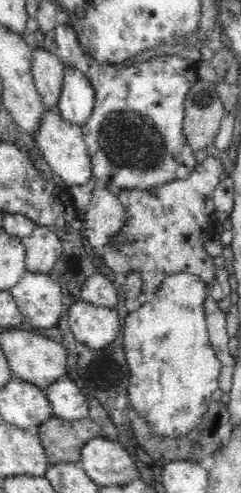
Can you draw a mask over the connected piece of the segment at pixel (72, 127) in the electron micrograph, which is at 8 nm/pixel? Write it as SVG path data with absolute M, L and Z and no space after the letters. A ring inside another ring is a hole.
M47 108L44 119L40 123L40 129L35 134L34 140L39 151L51 167L51 171L60 176L66 187L84 185L93 175L93 167L87 145L82 134L82 127L78 124L70 124L62 119L59 110Z

